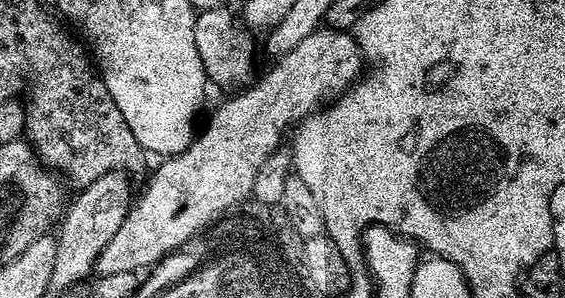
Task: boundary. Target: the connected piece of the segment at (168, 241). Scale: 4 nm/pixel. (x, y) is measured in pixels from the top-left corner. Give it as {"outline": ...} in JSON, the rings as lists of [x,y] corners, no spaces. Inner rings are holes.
{"outline":[[[318,29],[310,33],[306,41],[298,41],[298,45],[290,49],[290,53],[279,56],[273,63],[276,64],[260,80],[257,78],[251,85],[236,93],[241,95],[226,100],[209,117],[204,132],[201,135],[199,132],[181,155],[173,155],[161,162],[164,164],[153,173],[148,188],[140,195],[140,200],[131,204],[128,216],[122,221],[118,233],[110,237],[110,245],[102,249],[94,270],[97,276],[121,275],[127,271],[136,273],[139,272],[139,267],[151,268],[166,260],[164,258],[171,251],[176,251],[183,243],[190,242],[192,231],[207,232],[209,228],[206,220],[212,219],[214,212],[224,211],[229,204],[237,203],[240,196],[252,193],[252,175],[258,177],[270,153],[274,153],[277,147],[281,146],[283,139],[280,138],[287,133],[288,126],[290,131],[293,125],[299,124],[300,120],[312,114],[325,101],[347,91],[362,75],[360,47],[344,29]]]}

